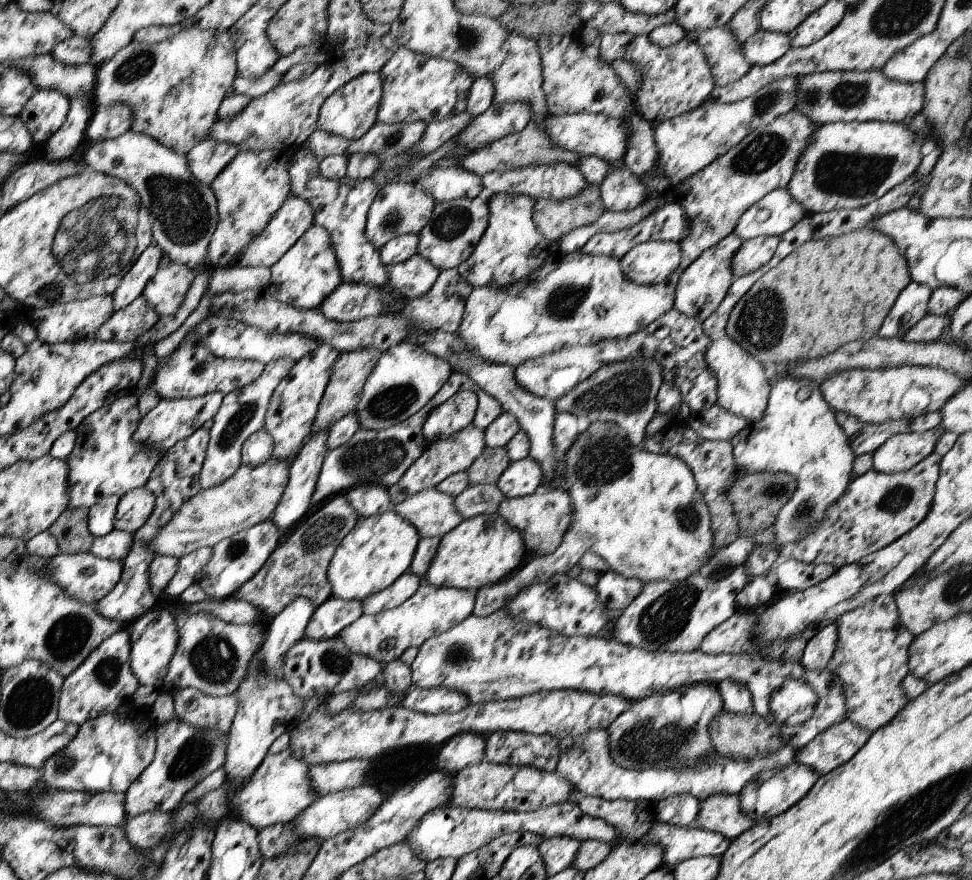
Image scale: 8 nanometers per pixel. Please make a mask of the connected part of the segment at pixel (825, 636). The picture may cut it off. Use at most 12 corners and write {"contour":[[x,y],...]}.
{"contour":[[838,626],[818,632],[804,648],[801,662],[821,670],[835,654]]}

